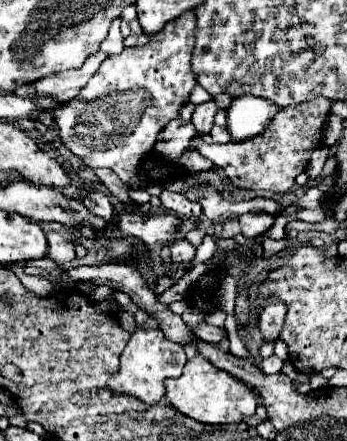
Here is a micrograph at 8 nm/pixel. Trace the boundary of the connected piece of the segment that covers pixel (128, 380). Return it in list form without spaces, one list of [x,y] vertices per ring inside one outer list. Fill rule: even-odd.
[[[137,329],[131,335],[131,339],[121,355],[119,371],[109,377],[107,387],[115,393],[137,397],[145,405],[155,405],[165,395],[163,381],[167,377],[179,377],[183,373],[185,363],[187,363],[187,357],[185,357],[183,347],[173,341],[167,341],[161,329]]]

